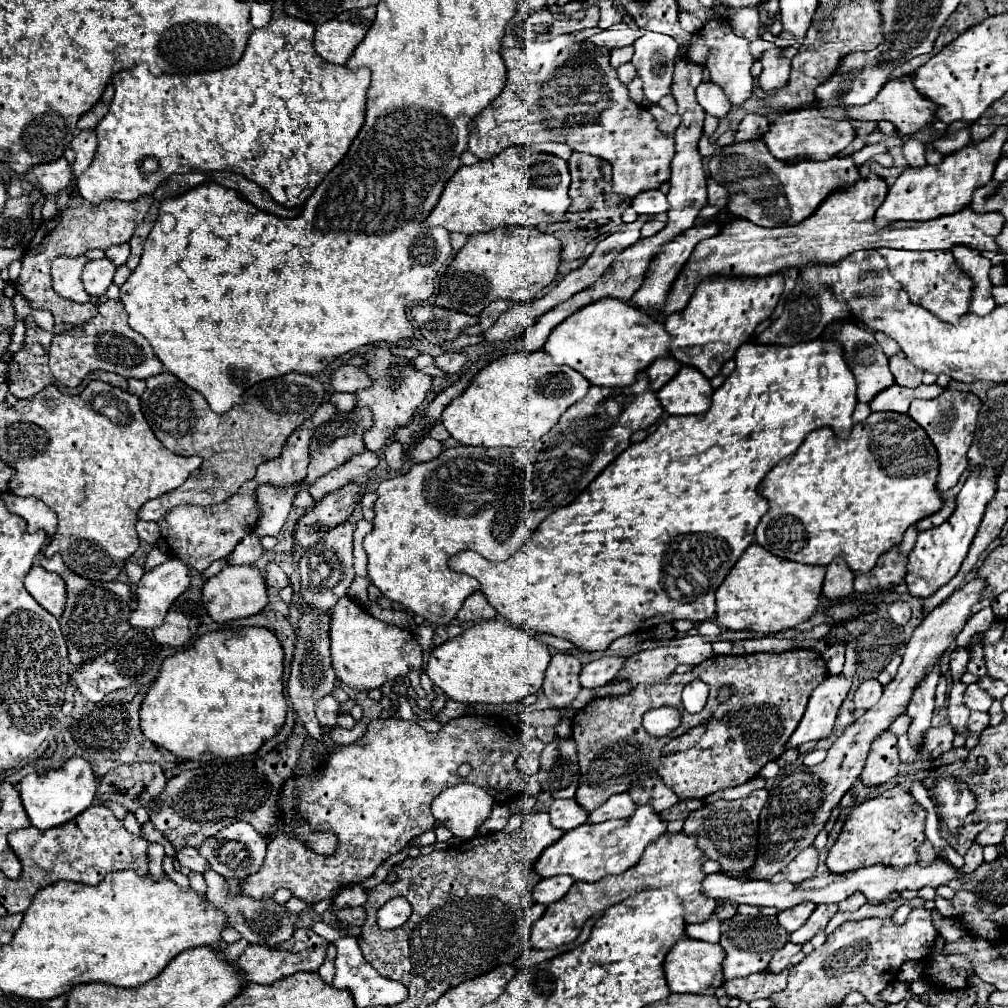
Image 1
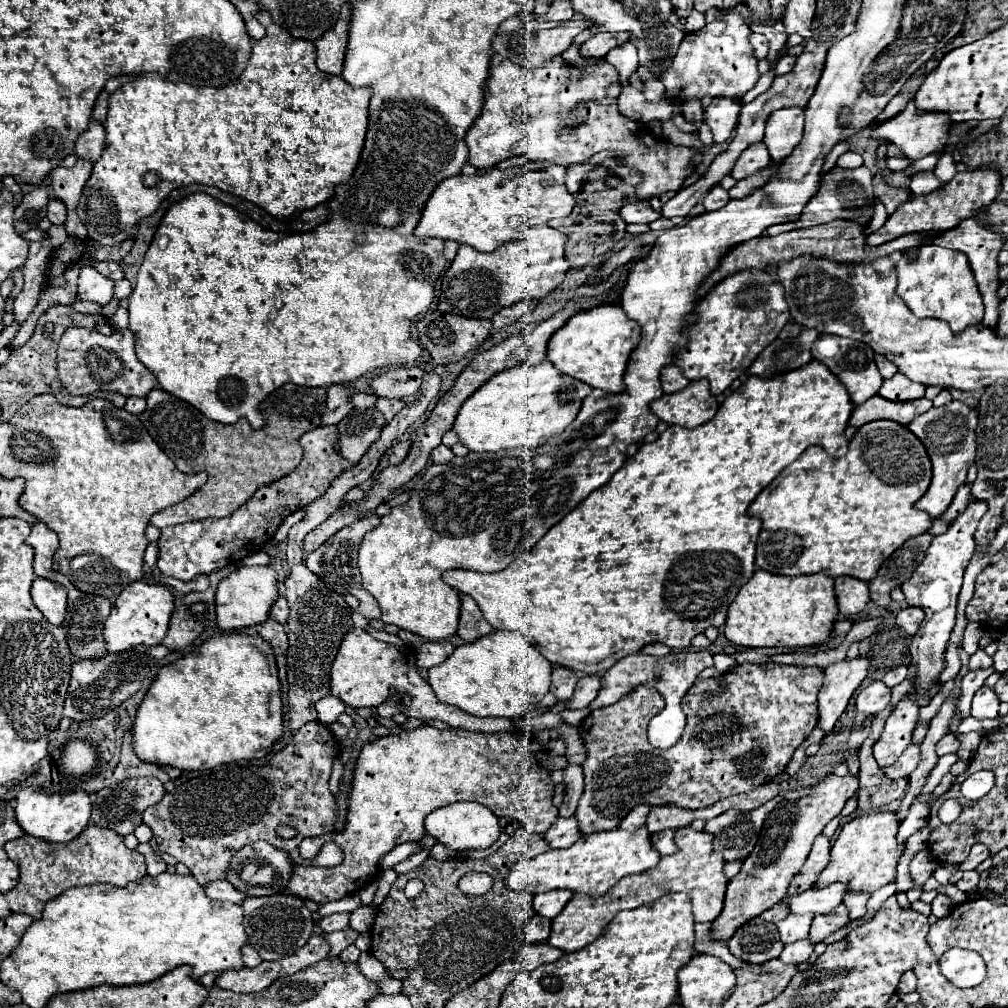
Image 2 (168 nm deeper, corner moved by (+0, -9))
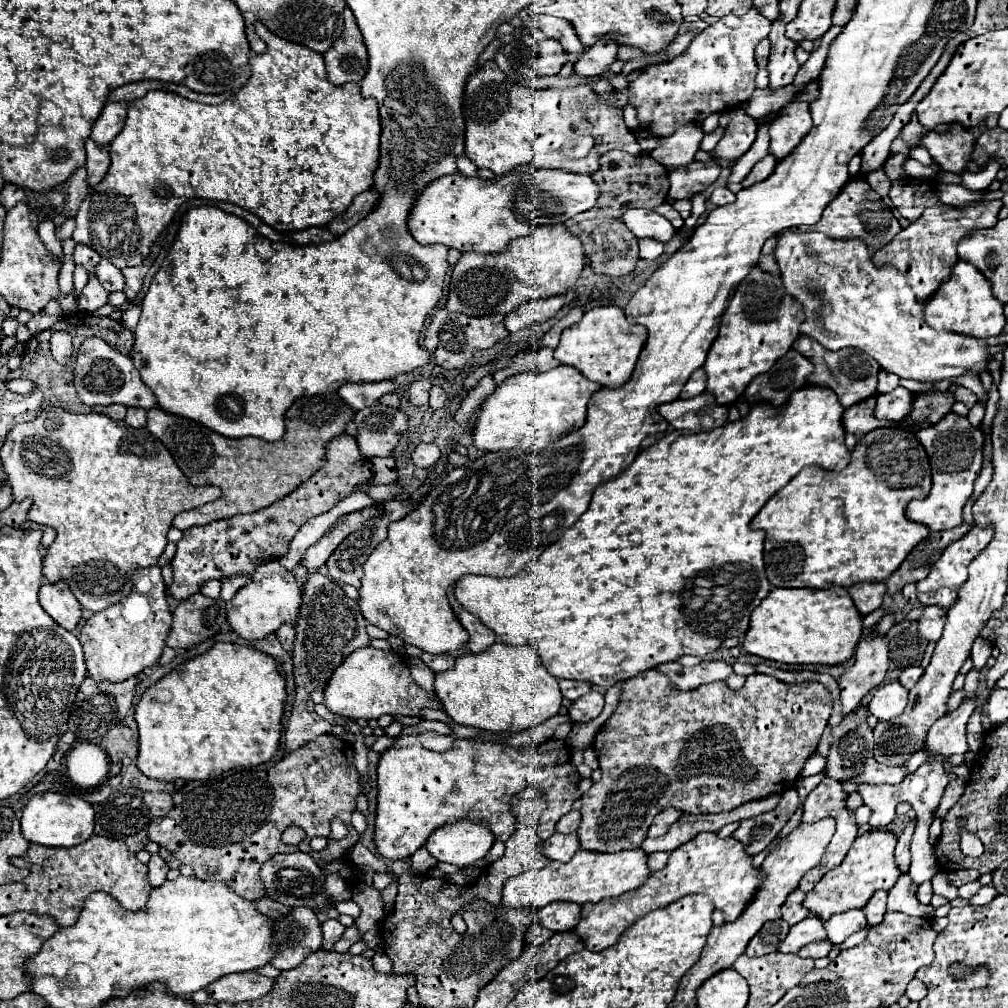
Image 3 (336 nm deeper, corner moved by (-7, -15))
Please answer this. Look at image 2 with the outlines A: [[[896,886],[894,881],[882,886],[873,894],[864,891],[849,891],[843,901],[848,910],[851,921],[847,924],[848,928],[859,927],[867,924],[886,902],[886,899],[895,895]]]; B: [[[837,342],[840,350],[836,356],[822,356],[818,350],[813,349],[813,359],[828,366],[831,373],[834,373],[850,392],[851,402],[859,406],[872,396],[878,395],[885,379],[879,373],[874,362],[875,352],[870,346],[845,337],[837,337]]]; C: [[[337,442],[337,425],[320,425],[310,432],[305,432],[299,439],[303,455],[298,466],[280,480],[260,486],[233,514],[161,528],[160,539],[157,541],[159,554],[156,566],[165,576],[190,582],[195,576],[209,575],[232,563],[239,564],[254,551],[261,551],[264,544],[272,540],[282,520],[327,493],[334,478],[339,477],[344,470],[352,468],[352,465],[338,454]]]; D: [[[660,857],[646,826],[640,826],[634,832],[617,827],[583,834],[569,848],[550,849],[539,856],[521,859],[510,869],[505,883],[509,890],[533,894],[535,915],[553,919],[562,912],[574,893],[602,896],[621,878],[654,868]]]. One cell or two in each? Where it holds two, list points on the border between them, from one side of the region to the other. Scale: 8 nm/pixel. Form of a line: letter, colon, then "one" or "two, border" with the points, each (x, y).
A: two, border (871, 895), (866, 901), (865, 913), (851, 920)
B: one
C: one
D: two, border (575, 892), (559, 887), (533, 895)

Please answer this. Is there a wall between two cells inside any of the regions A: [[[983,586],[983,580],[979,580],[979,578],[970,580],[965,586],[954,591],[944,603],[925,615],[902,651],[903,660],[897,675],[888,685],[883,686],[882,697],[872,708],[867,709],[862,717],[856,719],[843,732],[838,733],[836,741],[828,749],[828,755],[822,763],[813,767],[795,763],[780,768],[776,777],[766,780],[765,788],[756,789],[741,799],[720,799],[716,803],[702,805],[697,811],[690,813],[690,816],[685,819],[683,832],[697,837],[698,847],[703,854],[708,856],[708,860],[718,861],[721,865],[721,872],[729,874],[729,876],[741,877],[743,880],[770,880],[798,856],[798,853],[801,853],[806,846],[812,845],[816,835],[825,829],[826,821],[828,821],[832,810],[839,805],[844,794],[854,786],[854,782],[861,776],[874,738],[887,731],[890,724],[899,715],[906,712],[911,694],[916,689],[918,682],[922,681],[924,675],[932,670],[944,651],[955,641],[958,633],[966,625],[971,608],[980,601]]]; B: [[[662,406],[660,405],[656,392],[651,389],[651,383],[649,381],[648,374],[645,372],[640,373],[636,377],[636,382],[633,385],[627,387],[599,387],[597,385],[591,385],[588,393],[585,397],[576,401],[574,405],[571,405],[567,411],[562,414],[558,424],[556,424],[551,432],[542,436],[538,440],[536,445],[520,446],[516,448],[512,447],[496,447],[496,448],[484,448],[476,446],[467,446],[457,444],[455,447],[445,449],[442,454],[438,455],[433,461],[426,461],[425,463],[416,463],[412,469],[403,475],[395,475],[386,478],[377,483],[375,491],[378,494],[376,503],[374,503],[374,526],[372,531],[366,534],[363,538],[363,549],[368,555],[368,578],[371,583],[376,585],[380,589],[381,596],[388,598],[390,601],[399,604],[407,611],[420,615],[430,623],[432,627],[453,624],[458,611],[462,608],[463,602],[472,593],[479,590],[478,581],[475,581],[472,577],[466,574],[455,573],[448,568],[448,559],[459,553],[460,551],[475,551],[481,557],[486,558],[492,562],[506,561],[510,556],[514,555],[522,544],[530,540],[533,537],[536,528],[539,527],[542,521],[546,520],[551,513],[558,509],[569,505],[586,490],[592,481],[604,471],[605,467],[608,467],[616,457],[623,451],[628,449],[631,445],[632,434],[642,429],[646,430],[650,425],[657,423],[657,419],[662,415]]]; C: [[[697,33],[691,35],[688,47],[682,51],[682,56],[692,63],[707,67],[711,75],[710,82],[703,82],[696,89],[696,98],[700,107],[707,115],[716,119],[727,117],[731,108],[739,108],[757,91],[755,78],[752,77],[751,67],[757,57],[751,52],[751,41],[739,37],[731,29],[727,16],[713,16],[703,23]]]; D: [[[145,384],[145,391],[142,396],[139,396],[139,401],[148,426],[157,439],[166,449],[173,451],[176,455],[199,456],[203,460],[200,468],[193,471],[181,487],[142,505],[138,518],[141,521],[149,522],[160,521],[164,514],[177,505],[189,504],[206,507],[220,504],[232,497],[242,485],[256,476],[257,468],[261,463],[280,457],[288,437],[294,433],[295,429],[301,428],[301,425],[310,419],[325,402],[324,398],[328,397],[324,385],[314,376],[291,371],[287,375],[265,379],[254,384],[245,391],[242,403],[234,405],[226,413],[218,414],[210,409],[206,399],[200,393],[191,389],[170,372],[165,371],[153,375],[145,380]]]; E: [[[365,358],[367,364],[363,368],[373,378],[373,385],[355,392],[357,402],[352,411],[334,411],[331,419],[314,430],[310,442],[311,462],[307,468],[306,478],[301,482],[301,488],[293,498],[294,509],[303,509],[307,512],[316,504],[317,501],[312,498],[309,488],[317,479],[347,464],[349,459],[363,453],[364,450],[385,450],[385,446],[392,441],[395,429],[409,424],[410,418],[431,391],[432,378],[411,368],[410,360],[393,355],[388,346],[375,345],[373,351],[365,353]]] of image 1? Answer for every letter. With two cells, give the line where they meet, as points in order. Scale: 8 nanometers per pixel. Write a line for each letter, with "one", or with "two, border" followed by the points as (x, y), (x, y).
A: two, border (765, 787), (768, 795), (758, 816), (757, 842), (754, 850), (753, 864), (740, 876)
B: one
C: two, border (710, 82), (715, 83), (722, 90), (731, 107)
D: one
E: two, border (356, 406), (365, 406), (372, 414), (373, 424), (363, 434), (366, 449)

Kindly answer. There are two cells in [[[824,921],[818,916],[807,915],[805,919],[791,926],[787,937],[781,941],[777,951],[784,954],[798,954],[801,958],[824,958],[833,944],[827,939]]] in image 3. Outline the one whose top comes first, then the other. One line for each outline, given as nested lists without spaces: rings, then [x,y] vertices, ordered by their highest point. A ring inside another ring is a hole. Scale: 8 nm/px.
[[[807,915],[805,919],[791,926],[787,937],[777,947],[777,951],[784,954],[798,954],[800,948],[806,944],[826,940],[827,933],[823,924],[824,921],[820,920],[818,916]]]
[[[829,939],[819,940],[801,947],[798,955],[801,956],[801,958],[824,958],[825,956],[828,956],[827,954],[831,952],[832,948],[833,944]]]

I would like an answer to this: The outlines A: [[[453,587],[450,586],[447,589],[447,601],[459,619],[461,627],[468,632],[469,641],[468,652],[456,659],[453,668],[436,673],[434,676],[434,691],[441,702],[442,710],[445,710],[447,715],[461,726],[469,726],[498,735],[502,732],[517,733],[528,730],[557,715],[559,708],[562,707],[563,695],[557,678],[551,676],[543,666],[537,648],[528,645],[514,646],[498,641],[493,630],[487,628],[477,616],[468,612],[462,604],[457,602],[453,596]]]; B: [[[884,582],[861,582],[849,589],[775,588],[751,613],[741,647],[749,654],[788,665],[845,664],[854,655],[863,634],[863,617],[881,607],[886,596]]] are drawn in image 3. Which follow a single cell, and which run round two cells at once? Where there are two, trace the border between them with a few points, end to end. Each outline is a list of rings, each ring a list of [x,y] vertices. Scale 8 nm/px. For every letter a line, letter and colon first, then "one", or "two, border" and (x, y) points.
A: two, border (498, 641), (492, 643), (479, 653), (468, 652)
B: two, border (848, 589), (847, 591), (854, 606), (863, 616)

